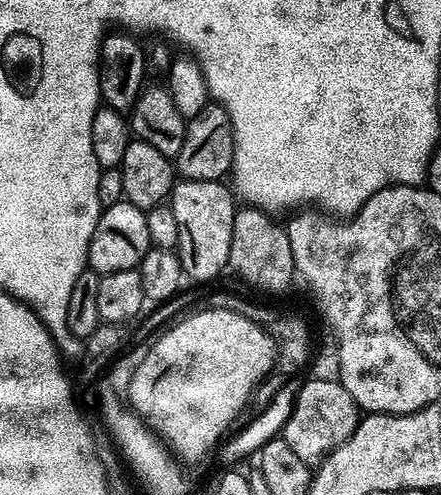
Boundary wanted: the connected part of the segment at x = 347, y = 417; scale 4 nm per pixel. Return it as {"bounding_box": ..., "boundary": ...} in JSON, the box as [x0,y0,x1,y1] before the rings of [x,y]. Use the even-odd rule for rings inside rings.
{"bounding_box":[280,378,360,468],"boundary":[[[306,378],[295,396],[294,407],[281,429],[280,437],[286,441],[288,448],[300,456],[312,468],[340,448],[358,427],[360,411],[356,400],[348,396],[341,382],[330,378]]]}

